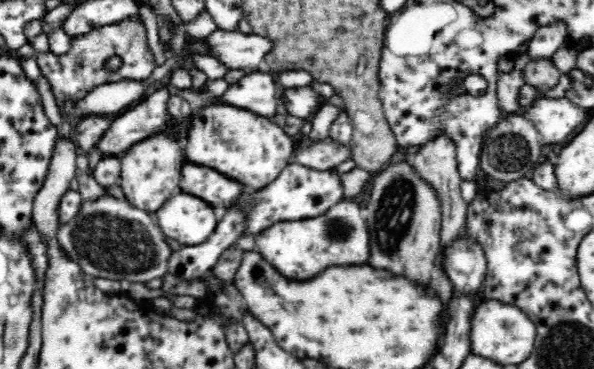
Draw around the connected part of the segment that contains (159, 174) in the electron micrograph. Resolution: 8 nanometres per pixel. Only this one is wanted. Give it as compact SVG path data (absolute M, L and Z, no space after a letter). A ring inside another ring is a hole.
M157 135L142 140L120 155L121 173L117 192L128 199L132 206L154 214L176 192L180 192L179 178L186 159L178 152L177 140L170 135Z

